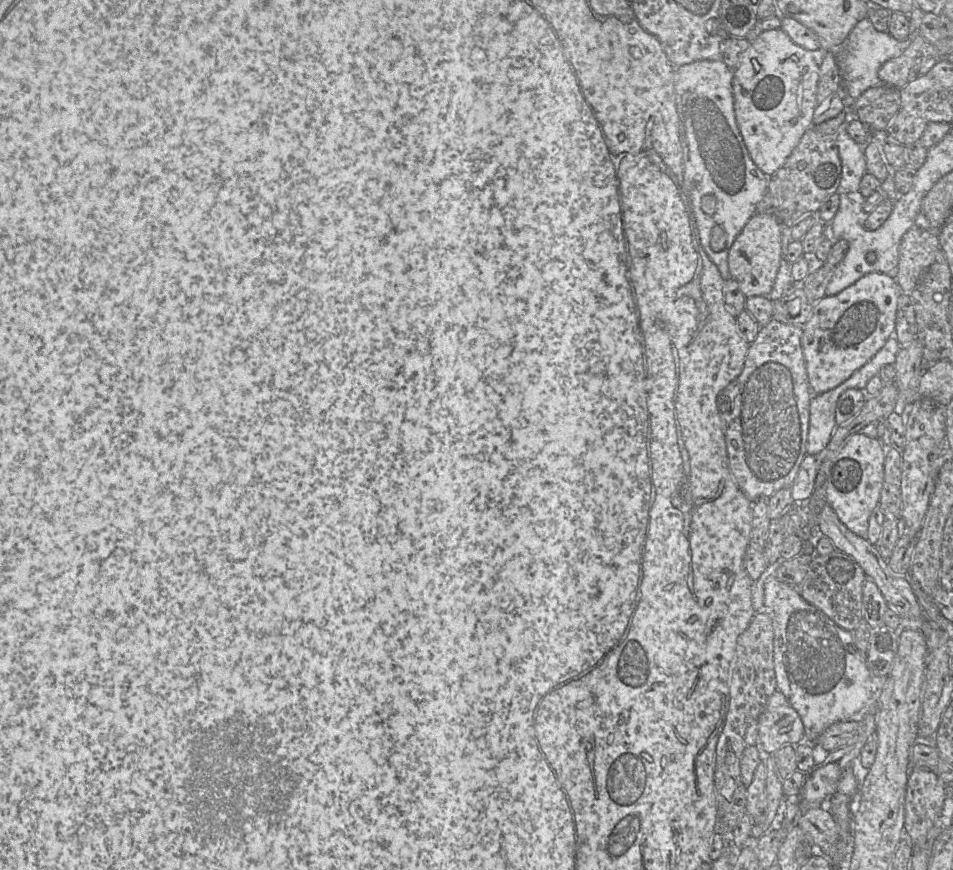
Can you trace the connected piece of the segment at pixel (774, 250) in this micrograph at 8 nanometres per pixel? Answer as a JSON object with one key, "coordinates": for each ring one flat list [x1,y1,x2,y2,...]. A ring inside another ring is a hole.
{"coordinates":[[755,213,732,244,728,255,729,273,731,278,738,282,740,290,746,298,767,296,773,289,776,275,783,258,781,243,782,227,782,222,775,214]]}

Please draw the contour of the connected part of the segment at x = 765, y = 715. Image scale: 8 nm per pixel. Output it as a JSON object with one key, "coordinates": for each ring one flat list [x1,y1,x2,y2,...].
{"coordinates":[[776,691,759,719,757,745,762,753,774,755,785,745,798,745,806,739,803,722,786,697]]}

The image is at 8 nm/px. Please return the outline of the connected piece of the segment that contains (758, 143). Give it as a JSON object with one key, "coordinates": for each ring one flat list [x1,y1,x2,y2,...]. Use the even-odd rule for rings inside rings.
{"coordinates":[[779,27,762,31,733,70,737,125,751,160,767,176,772,176,784,165,813,124,820,63,825,52,802,48]]}

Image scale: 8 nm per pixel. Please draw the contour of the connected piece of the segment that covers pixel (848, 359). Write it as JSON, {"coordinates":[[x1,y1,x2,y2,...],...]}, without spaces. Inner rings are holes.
{"coordinates":[[869,273,834,296,824,296,814,304,809,320,802,327,801,338,808,381,813,394,832,390,864,366,894,336,897,303,902,290,896,279,880,273]]}

